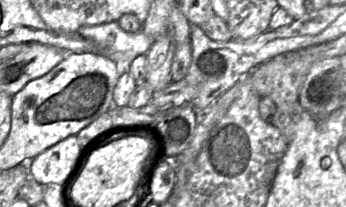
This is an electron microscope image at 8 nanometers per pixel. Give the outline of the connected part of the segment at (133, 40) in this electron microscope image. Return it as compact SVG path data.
M116 21L99 25L87 25L77 32L87 40L90 40L98 49L99 54L114 61L120 73L127 72L131 62L140 54L146 54L154 42L141 30L135 33L127 33L121 29Z

